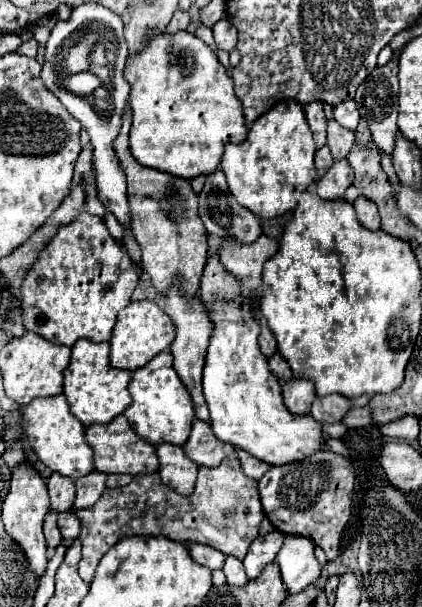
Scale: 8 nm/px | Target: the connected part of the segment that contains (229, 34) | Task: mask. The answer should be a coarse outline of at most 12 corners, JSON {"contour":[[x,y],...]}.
{"contour":[[229,18],[213,26],[219,50],[229,52],[237,44],[237,28]]}

